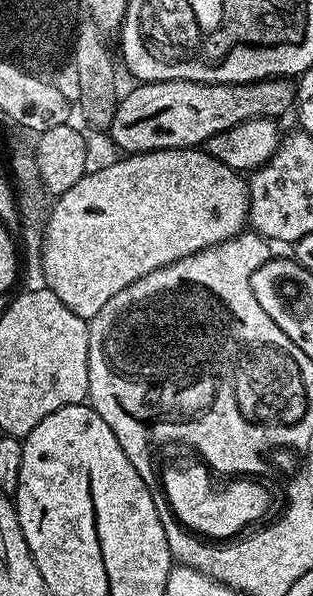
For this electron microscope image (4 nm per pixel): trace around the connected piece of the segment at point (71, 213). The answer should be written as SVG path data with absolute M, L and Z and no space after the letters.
M172 147L162 151L129 153L99 172L85 174L75 185L71 185L71 189L67 189L67 193L56 196L48 208L47 218L44 220L44 223L46 222L45 240L41 243L41 271L45 274L44 286L53 291L55 297L59 297L59 301L63 301L63 305L67 305L67 309L71 309L71 313L75 313L86 321L93 319L95 313L99 313L99 309L109 307L114 302L116 294L120 290L139 281L145 274L242 234L249 222L249 185L244 178L240 179L240 177L242 176L236 170L224 164L223 161L216 160L204 149L192 147Z

